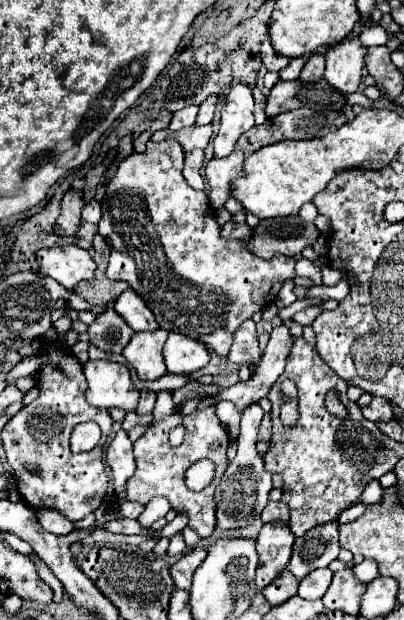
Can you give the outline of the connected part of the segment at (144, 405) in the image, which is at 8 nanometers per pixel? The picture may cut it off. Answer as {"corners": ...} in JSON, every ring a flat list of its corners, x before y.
{"corners":[[141,390,137,414,149,414,149,412,153,410,153,404,155,404,155,392,151,392,151,390]]}

